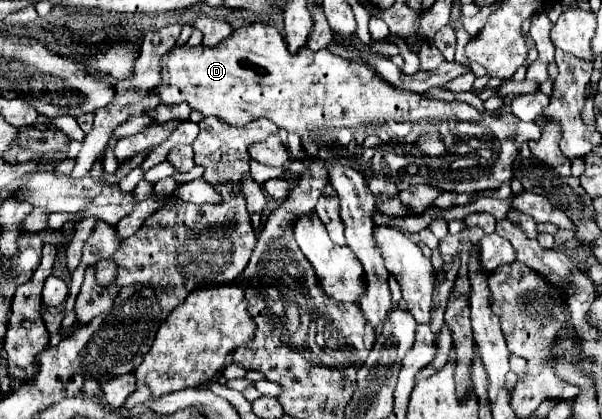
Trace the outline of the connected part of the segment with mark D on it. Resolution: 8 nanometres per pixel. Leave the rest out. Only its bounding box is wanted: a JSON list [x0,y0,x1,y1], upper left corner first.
[159,23,541,143]

